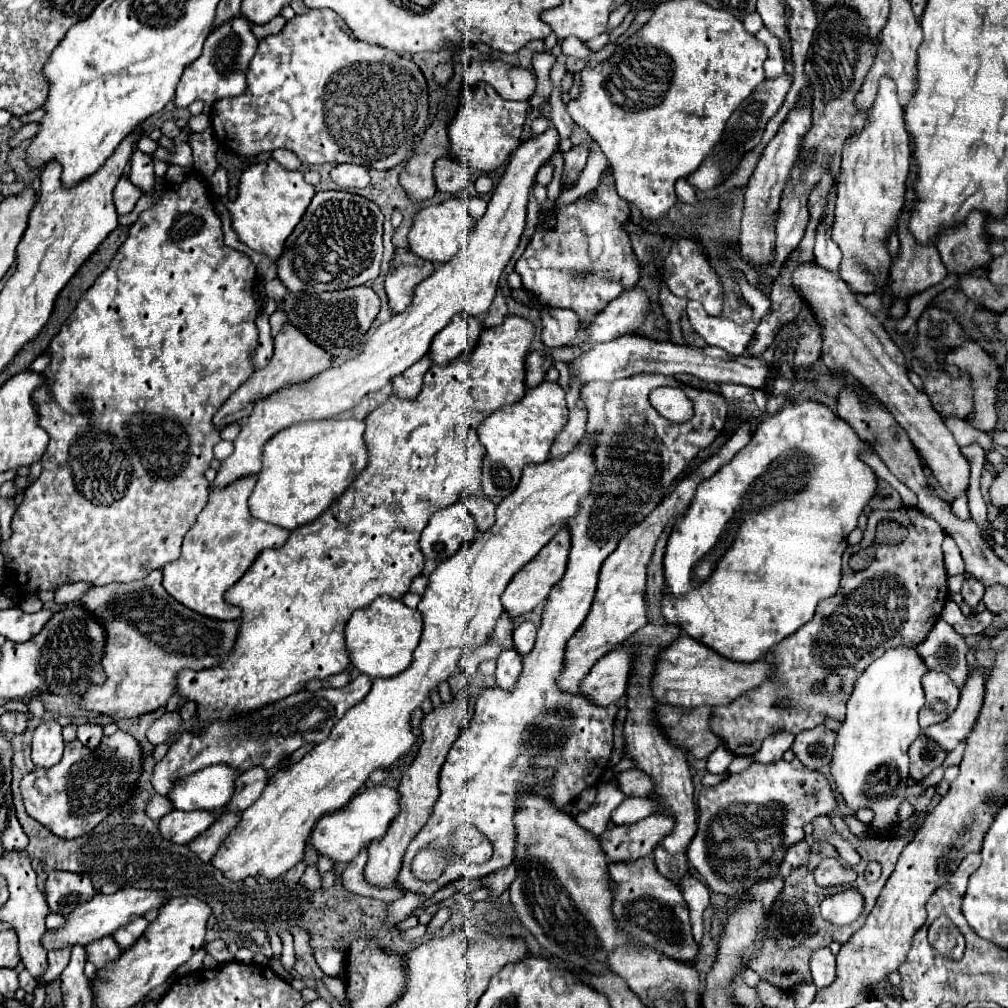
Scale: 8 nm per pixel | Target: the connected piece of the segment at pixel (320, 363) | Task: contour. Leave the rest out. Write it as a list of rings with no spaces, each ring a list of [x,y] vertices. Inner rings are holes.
[[[285,323],[283,329],[275,337],[275,351],[273,351],[273,357],[271,357],[269,365],[263,367],[263,369],[257,369],[225,401],[225,405],[213,417],[213,425],[217,429],[223,429],[225,425],[231,425],[231,423],[237,423],[237,421],[245,419],[251,413],[251,407],[255,405],[255,401],[263,399],[263,395],[271,395],[271,391],[277,391],[279,387],[287,387],[287,383],[299,383],[299,379],[309,379],[311,375],[317,375],[319,371],[325,371],[327,367],[331,367],[331,357],[327,357],[327,353],[321,347],[311,343],[297,327],[291,327],[289,323]]]

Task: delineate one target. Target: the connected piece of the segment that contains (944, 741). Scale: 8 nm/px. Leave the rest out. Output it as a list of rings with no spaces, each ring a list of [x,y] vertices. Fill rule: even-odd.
[[[971,669],[965,685],[961,687],[961,699],[953,715],[935,727],[927,727],[927,735],[931,735],[931,739],[935,739],[935,743],[947,751],[953,751],[971,733],[983,705],[983,681],[985,673],[981,669]]]

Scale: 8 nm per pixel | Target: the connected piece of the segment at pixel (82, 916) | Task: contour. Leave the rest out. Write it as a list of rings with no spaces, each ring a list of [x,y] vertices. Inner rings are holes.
[[[125,887],[125,889],[119,889],[113,895],[97,893],[91,901],[75,907],[65,917],[63,927],[47,931],[41,939],[41,943],[47,951],[55,951],[55,949],[63,949],[63,947],[75,947],[75,945],[87,945],[91,941],[101,939],[103,935],[111,935],[115,929],[131,923],[133,919],[143,917],[143,913],[147,913],[149,909],[163,907],[163,903],[167,903],[163,891],[137,891],[133,887]]]

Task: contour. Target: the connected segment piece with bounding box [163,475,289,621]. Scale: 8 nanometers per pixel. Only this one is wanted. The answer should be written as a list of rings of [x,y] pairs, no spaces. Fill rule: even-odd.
[[[249,475],[223,487],[221,491],[211,489],[207,507],[199,513],[199,519],[183,539],[181,557],[163,567],[163,587],[173,595],[173,599],[199,615],[219,621],[239,619],[241,611],[225,603],[225,591],[245,575],[263,549],[281,547],[289,537],[285,529],[251,517],[247,499],[253,485],[255,475]]]

